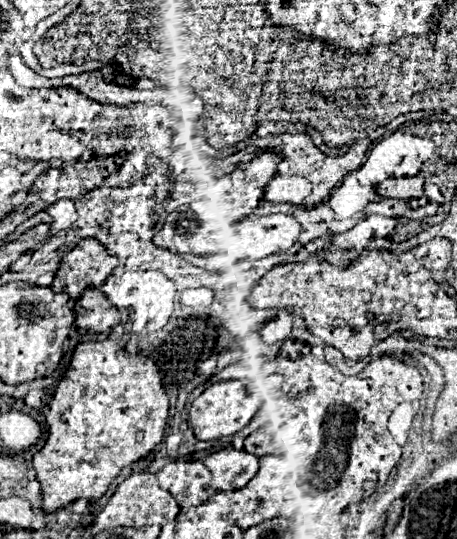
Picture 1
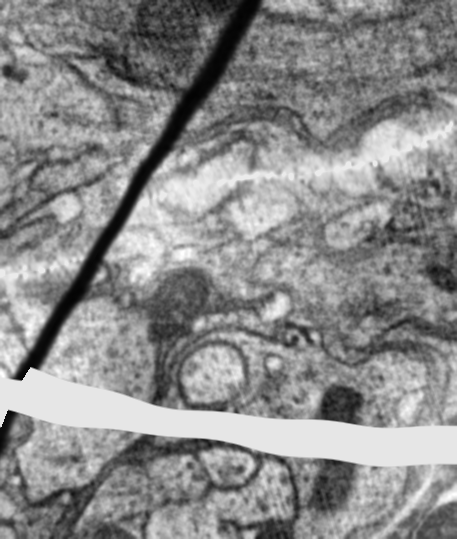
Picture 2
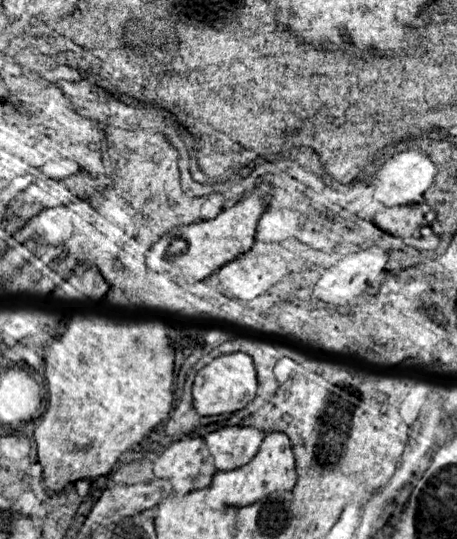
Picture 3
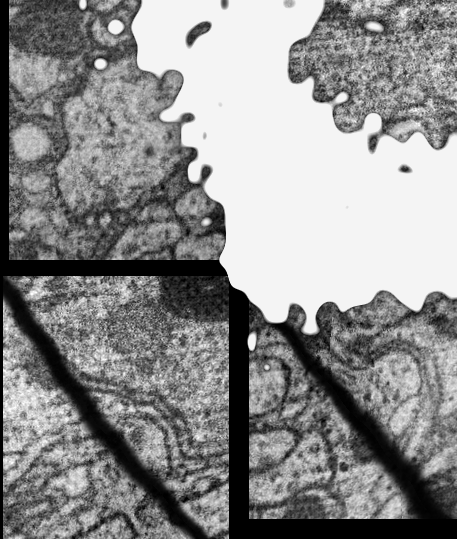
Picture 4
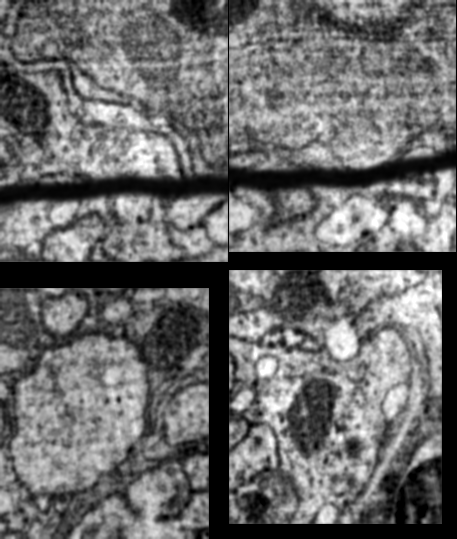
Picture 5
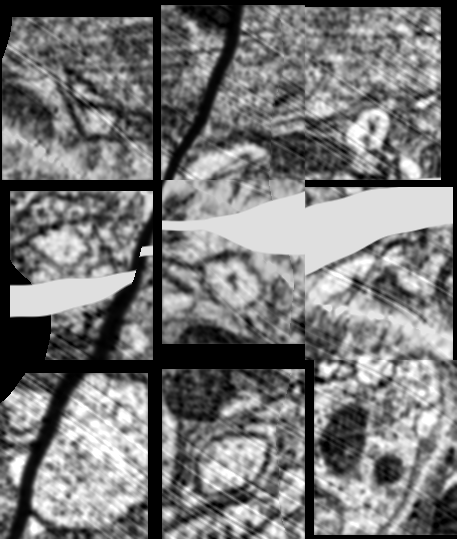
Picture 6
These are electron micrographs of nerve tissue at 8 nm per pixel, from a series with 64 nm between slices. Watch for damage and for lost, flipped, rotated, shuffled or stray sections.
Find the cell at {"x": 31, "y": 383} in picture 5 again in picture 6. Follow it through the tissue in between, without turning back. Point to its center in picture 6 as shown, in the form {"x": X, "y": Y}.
{"x": 95, "y": 447}

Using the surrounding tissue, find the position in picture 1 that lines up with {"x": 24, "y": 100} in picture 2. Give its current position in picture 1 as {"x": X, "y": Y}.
{"x": 23, "y": 119}

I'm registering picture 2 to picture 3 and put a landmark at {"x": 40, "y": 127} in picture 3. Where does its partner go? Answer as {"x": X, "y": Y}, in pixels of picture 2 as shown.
{"x": 46, "y": 103}

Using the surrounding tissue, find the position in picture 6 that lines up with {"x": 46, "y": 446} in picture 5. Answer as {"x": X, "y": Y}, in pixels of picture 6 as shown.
{"x": 57, "y": 481}

